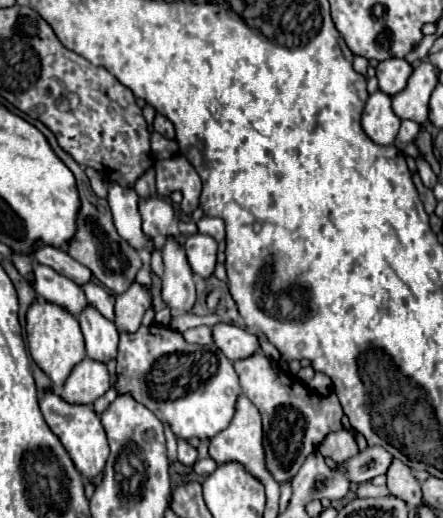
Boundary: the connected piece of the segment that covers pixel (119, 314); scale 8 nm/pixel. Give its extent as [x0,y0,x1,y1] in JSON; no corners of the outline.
[114,284,152,334]

